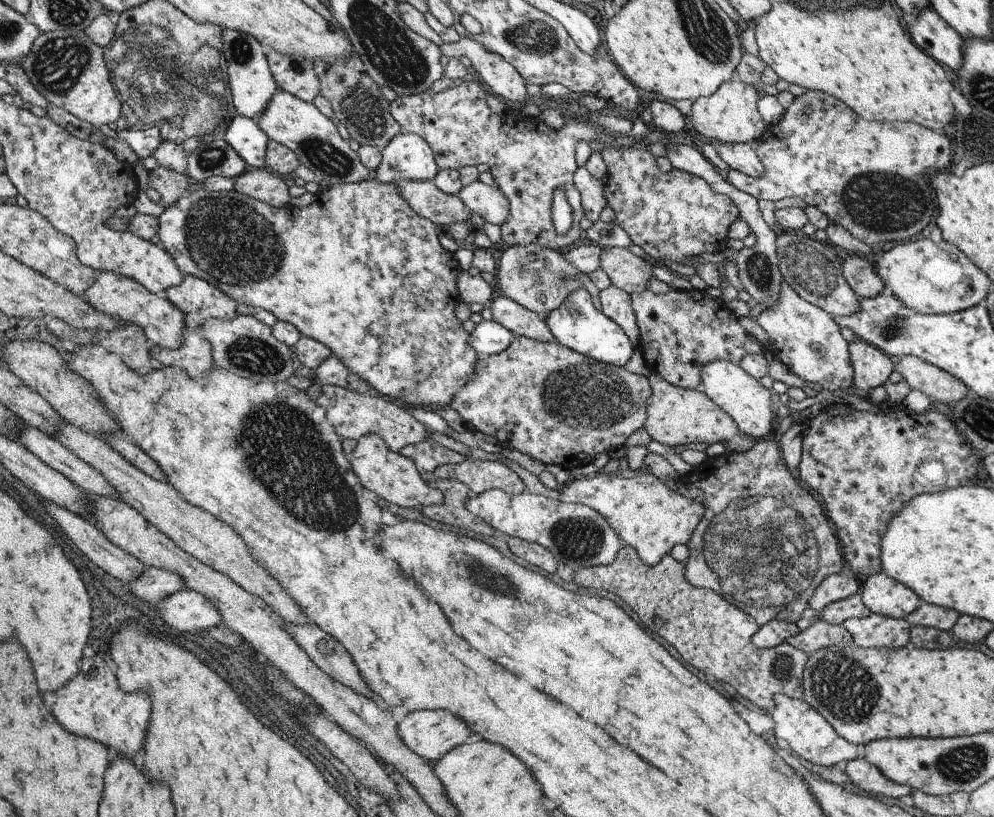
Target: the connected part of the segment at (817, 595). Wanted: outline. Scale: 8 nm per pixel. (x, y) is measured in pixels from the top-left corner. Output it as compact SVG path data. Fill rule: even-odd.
M848 571L832 574L816 588L809 604L818 617L822 615L826 606L829 606L832 602L844 600L844 598L850 598L850 596L858 594L858 589L862 583L859 580L856 582L854 576L846 576L846 572Z

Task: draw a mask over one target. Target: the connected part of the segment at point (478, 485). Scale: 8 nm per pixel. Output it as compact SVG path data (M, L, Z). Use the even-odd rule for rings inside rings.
M466 458L461 464L446 464L436 468L434 477L462 482L470 488L471 495L491 489L504 490L508 494L521 494L526 490L520 476L500 461Z

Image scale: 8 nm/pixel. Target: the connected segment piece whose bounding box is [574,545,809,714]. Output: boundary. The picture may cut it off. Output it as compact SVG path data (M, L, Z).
M626 545L618 550L614 562L602 564L602 566L580 568L576 572L574 582L580 588L584 586L584 588L594 588L594 590L606 590L619 596L638 614L638 620L644 626L645 631L652 631L664 638L696 670L714 676L723 684L734 686L736 692L742 694L742 698L748 698L750 702L754 702L752 708L771 714L774 711L774 696L776 694L803 699L803 673L809 656L788 643L774 646L772 649L758 649L751 640L760 628L754 618L727 602L714 590L691 586L685 578L685 564L674 560L670 553L666 554L655 566L647 566L638 554Z

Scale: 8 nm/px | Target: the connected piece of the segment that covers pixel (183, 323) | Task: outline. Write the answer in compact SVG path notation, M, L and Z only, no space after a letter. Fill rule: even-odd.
M101 271L97 281L85 292L84 298L96 310L143 328L153 346L177 349L185 345L185 332L188 330L185 311L164 295L149 291L133 278L112 271Z

